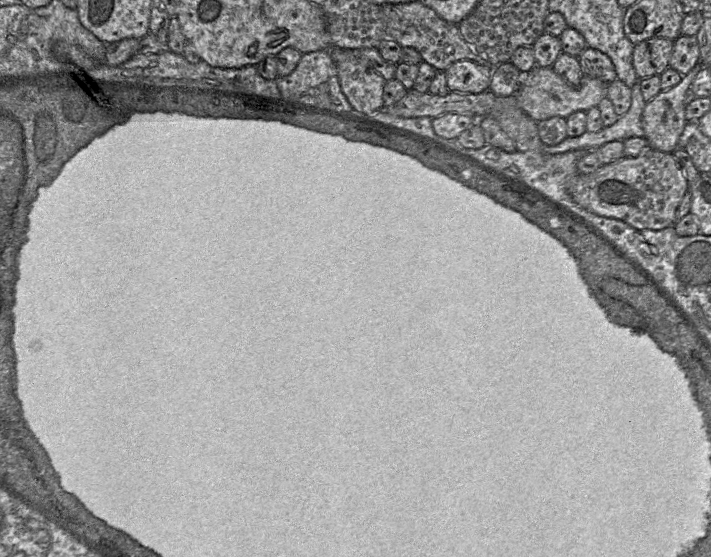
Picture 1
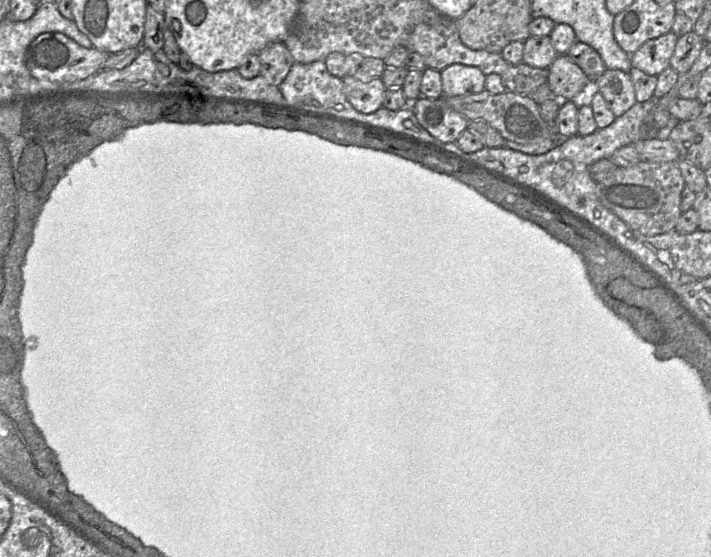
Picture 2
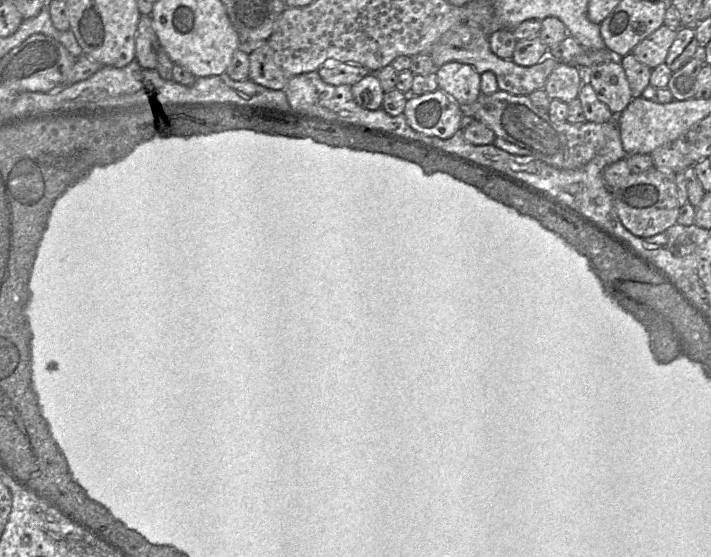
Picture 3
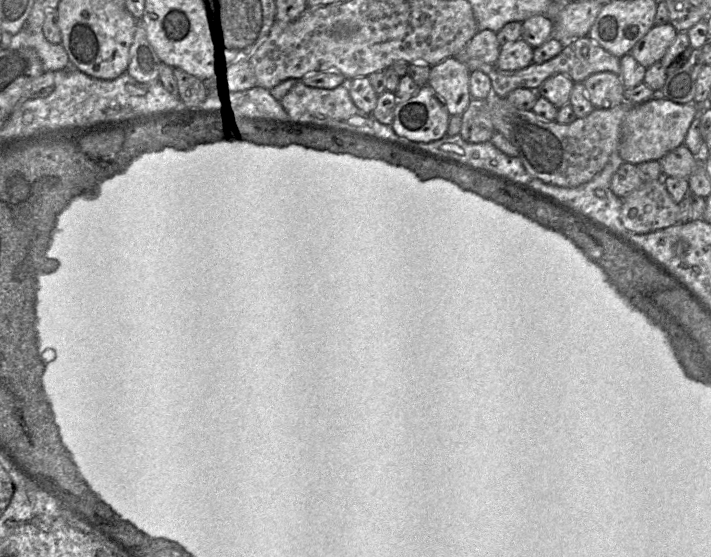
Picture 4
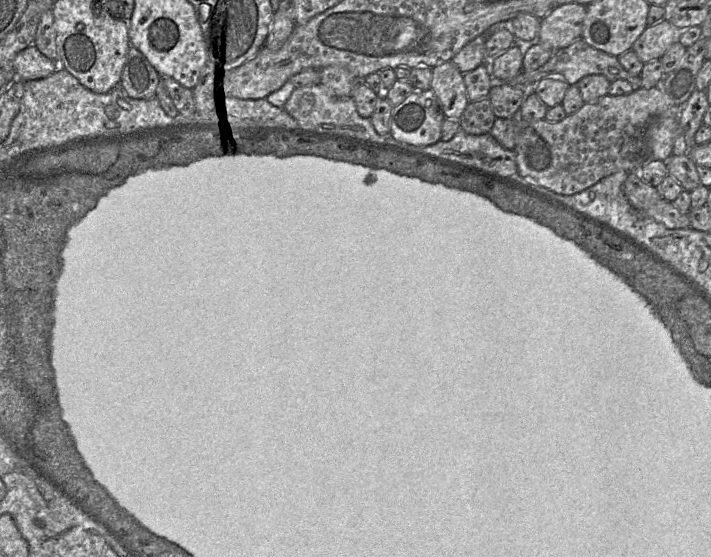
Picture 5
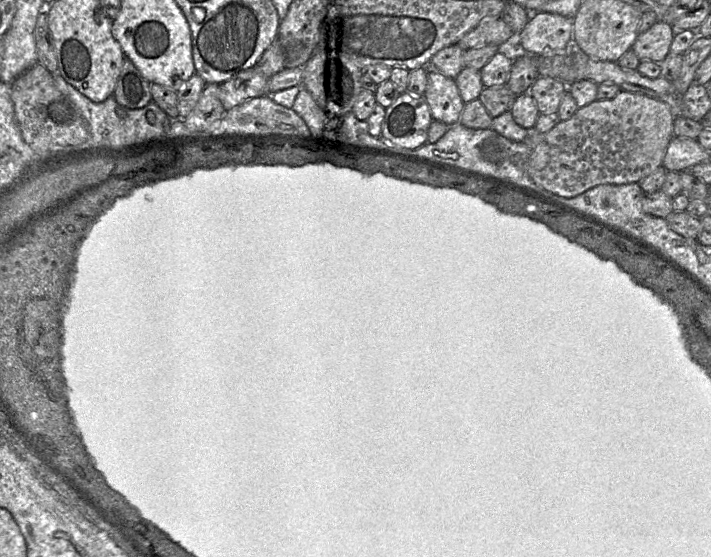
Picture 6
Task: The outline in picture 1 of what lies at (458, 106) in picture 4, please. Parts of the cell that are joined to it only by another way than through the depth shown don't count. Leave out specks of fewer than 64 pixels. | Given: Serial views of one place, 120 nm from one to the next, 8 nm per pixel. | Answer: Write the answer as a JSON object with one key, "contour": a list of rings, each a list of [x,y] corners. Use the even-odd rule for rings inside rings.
{"contour":[[[469,60],[450,64],[445,70],[447,87],[450,92],[478,94],[489,90],[492,70]]]}

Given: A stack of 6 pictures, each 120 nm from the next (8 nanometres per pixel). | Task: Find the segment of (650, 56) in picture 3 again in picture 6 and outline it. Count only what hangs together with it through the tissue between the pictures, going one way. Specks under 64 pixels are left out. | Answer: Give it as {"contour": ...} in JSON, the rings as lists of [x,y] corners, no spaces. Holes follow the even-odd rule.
{"contour":[[[658,21],[646,32],[638,35],[632,49],[640,61],[661,63],[670,53],[675,33],[669,23]]]}

